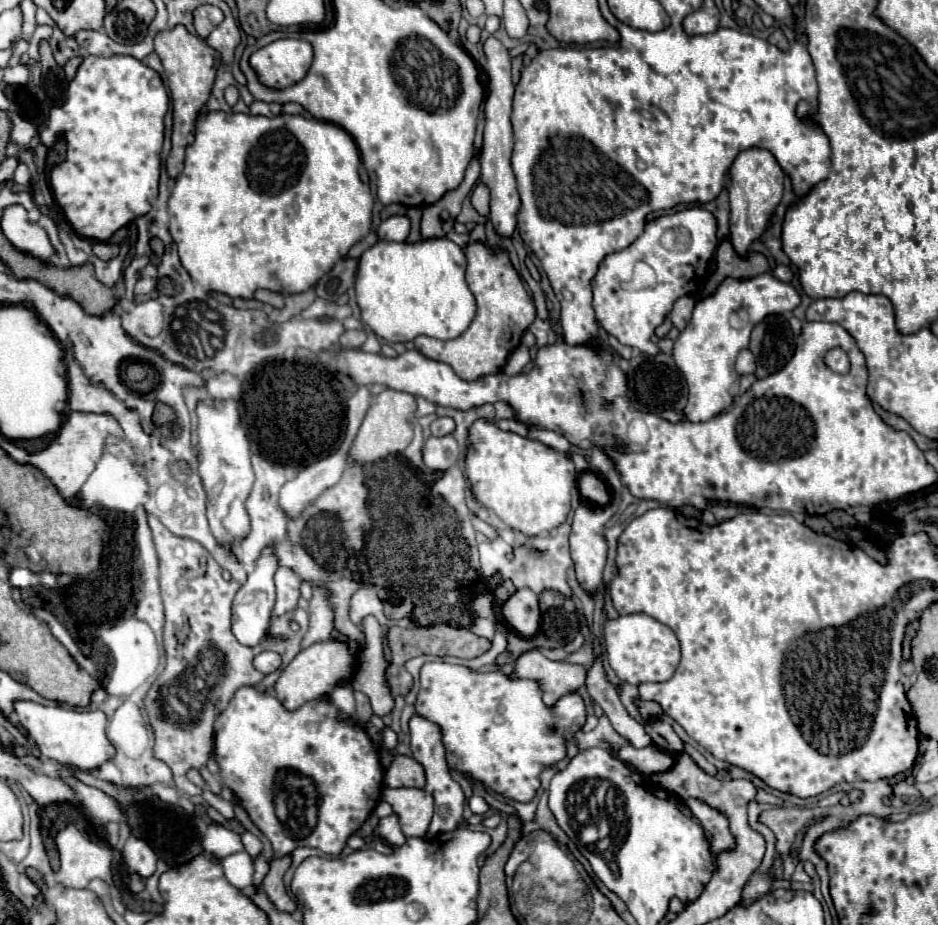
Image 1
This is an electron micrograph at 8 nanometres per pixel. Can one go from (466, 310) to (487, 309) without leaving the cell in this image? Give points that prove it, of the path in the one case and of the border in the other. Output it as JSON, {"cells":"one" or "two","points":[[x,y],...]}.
{"cells":"two","points":[[440,340],[453,340],[461,336],[476,317],[477,304],[473,297],[473,292],[466,282],[466,271]]}

